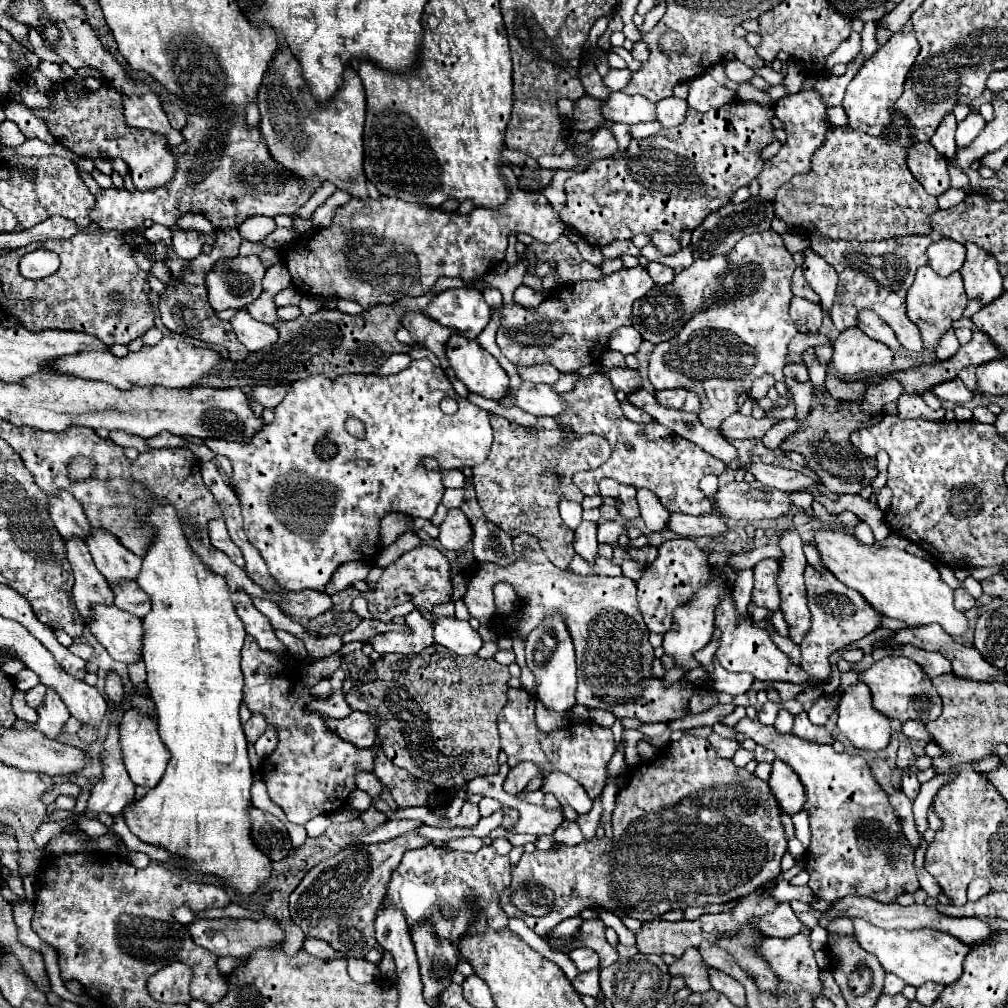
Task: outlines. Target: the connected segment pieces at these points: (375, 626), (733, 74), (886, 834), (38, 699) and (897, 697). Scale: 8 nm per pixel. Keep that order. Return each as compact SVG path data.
M375 619L362 621L357 628L351 632L347 632L342 636L344 644L351 641L365 642L369 638L374 637L378 633L387 631L409 632L409 628L405 625L397 625L393 622L385 624Z
M739 60L725 62L725 74L727 74L729 80L735 80L735 82L747 82L747 80L751 80L755 76L753 70L749 66L741 64Z
M739 720L735 724L735 732L741 732L745 734L745 738L751 738L757 744L773 750L779 760L787 762L799 774L805 786L807 804L803 810L809 814L809 824L811 824L807 872L811 876L809 888L817 898L835 902L849 894L859 894L859 896L869 896L889 904L889 902L895 902L899 894L913 894L915 890L919 890L919 882L913 868L913 848L907 842L901 830L901 824L893 814L893 808L889 806L887 794L879 788L869 766L861 756L849 754L849 752L839 754L829 744L809 742L795 734L781 734L775 730L775 726L765 726L759 720Z
M39 684L39 686L35 686L35 688L25 692L25 702L31 708L37 708L43 702L43 698L45 698L45 686L43 684Z
M903 656L901 658L883 658L883 660L875 662L869 670L861 672L859 680L871 688L873 706L889 718L907 722L911 718L919 718L919 714L925 712L925 720L929 722L929 720L937 720L937 716L941 714L939 692L933 688L925 670L909 658L903 658Z

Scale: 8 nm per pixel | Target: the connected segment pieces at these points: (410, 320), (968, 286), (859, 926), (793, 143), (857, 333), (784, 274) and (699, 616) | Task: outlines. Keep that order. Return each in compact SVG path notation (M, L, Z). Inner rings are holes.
M405 312L401 318L401 326L409 330L413 340L425 348L429 348L439 360L441 368L447 368L447 356L445 356L445 344L451 334L455 334L453 328L441 326L439 322L427 318L421 312Z
M965 244L967 260L961 268L961 276L965 282L965 290L969 298L979 298L981 304L991 304L995 298L1003 294L1003 278L999 274L999 264L989 256L989 252L981 252L977 244Z
M853 920L855 924L855 938L863 950L869 954L875 954L885 968L885 972L891 972L899 978L905 980L905 984L911 984L915 988L923 986L925 982L937 982L941 986L949 986L959 980L963 972L963 960L969 954L969 946L961 944L957 938L929 930L929 928L919 928L919 930L883 930L877 928L865 920Z
M815 90L797 92L793 96L783 96L779 102L775 102L775 114L785 124L787 142L773 158L769 158L765 162L765 168L757 176L759 186L761 186L759 196L769 202L773 202L777 190L787 180L791 180L795 174L807 174L811 170L811 156L825 142L825 132L829 130L829 126L825 124L825 106L819 98L819 92L815 92Z
M859 328L841 332L833 346L835 352L831 366L835 376L841 380L867 380L873 376L883 376L891 368L893 350L869 338Z
M773 230L743 236L735 244L735 248L727 254L727 260L729 260L727 268L731 272L741 266L757 266L761 270L761 278L757 278L755 288L749 294L727 292L723 296L707 298L705 308L697 310L677 336L657 344L649 358L649 382L653 384L653 388L655 390L685 388L695 392L701 400L701 412L697 416L701 424L705 424L705 428L713 428L713 430L719 430L721 422L731 414L735 414L739 392L751 390L751 384L757 376L771 374L771 376L777 376L777 380L783 380L783 368L787 364L785 360L787 344L789 344L789 338L797 334L797 328L789 316L789 302L793 298L791 276L795 270L795 262L791 254L785 250L781 236Z
M721 566L721 572L715 570L713 580L709 580L709 584L705 584L705 588L701 588L701 592L697 592L697 596L693 596L693 600L689 600L689 604L683 604L673 610L673 626L669 628L669 632L665 632L663 650L665 650L665 654L671 654L675 658L677 666L681 666L685 670L693 670L699 666L697 660L693 658L693 652L697 652L709 644L713 630L715 630L715 624L713 624L715 608L721 602L721 596L725 596L727 588L729 588L729 592L733 590L735 578L737 578L737 572L733 568Z

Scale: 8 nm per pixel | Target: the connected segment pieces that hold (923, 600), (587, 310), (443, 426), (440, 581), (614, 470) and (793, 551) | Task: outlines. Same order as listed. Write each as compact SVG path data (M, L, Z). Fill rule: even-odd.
M815 530L815 548L823 566L845 586L855 588L883 616L897 618L909 626L941 624L953 638L963 636L969 620L953 606L953 590L941 580L937 568L901 548L867 546L845 530Z
M635 266L629 270L621 268L619 272L601 276L593 282L561 286L569 288L553 290L537 308L523 308L515 302L497 308L501 314L497 344L515 366L547 362L559 372L573 372L595 362L607 346L609 334L619 326L631 324L631 306L653 288L653 280L643 266Z
M413 360L407 370L399 372L399 374L393 374L393 376L345 374L345 376L339 376L335 380L329 380L325 376L309 376L305 380L297 380L297 382L291 384L291 390L283 398L283 402L275 408L273 424L269 424L261 432L257 432L249 444L237 444L237 442L225 442L225 440L203 440L203 444L209 450L213 450L215 454L227 456L231 460L231 464L233 464L233 480L235 480L237 498L241 502L241 514L243 514L243 532L245 532L247 540L259 550L263 560L267 562L269 574L277 580L277 584L283 590L305 590L305 588L311 588L311 590L317 590L317 592L325 590L325 586L329 584L331 576L335 574L335 570L341 564L353 562L353 560L359 560L359 562L365 562L365 564L373 564L375 562L375 556L381 550L379 522L381 522L381 518L385 514L399 512L399 514L405 514L405 516L411 516L411 518L431 518L435 514L435 508L439 506L439 502L443 498L443 492L445 492L443 482L441 482L441 472L449 470L449 468L461 468L461 466L471 466L473 468L473 466L481 464L487 458L487 454L489 454L491 442L493 442L493 430L491 430L491 424L489 424L489 412L473 406L467 398L461 398L459 394L455 394L455 390L451 386L449 378L445 376L445 372L439 366L433 366L429 360ZM445 396L457 400L457 404L459 404L459 410L453 416L443 414L441 408L439 408L439 402ZM347 418L359 418L365 424L365 430L367 430L365 440L357 440L357 438L347 434L347 430L345 430L345 420ZM329 442L331 444L335 442L337 454L327 452ZM423 458L435 458L437 464L439 464L439 470L437 472L435 470L427 470L423 466Z
M421 544L421 546L405 552L401 558L397 558L395 564L387 566L383 570L383 576L375 584L373 592L375 592L375 602L379 606L391 608L391 606L399 606L405 602L413 602L417 608L425 608L427 612L431 612L435 604L451 602L451 594L453 594L451 562L435 546Z
M593 372L591 376L577 380L573 390L561 394L561 398L565 400L565 404L569 404L569 408L565 408L561 416L555 416L561 428L569 428L577 436L597 434L611 444L611 458L603 466L591 472L573 474L573 484L585 496L599 494L601 478L613 478L633 488L651 490L661 500L667 512L681 512L689 516L701 516L711 512L711 500L701 492L699 480L705 474L721 476L725 472L725 464L721 460L715 460L715 456L709 456L705 450L689 444L689 440L677 436L675 432L669 432L669 428L663 428L657 422L635 424L627 420L621 412L619 400L615 398L613 384L601 372Z
M795 528L783 530L777 542L779 550L783 552L783 558L779 562L779 578L777 578L777 586L779 586L779 594L781 594L781 612L785 616L785 622L789 626L789 638L795 644L801 644L801 640L805 638L805 632L809 630L811 624L811 612L807 608L807 590L805 590L805 580L803 580L803 572L807 566L805 554L803 554L803 542L801 536L795 532Z

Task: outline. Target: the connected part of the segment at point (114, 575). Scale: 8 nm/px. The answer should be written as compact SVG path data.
M93 528L85 544L93 556L97 570L107 578L111 586L137 578L137 572L141 570L141 558L121 546L113 534Z

